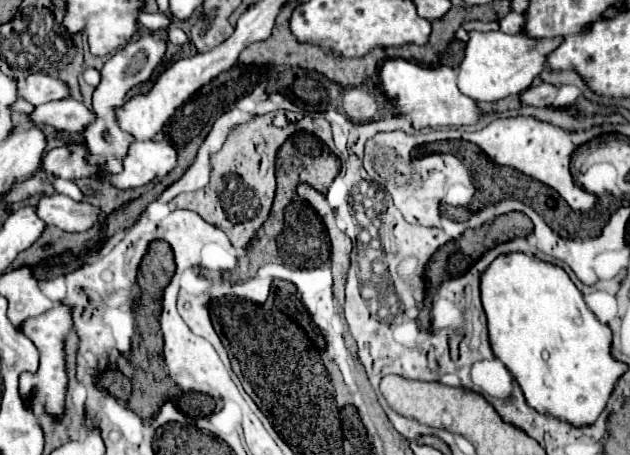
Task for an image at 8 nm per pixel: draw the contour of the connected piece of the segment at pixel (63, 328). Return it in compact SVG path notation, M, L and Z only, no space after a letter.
M55 304L43 316L27 318L21 328L21 332L39 348L41 362L37 372L23 372L19 376L19 392L27 406L31 406L35 412L41 412L41 410L47 412L53 420L61 420L65 414L65 394L69 386L65 338L71 330L73 330L73 308L67 304Z

